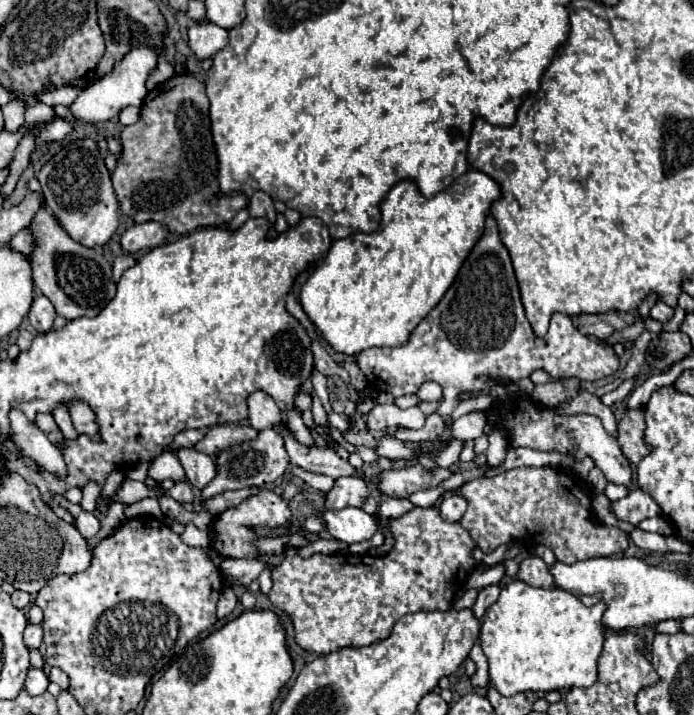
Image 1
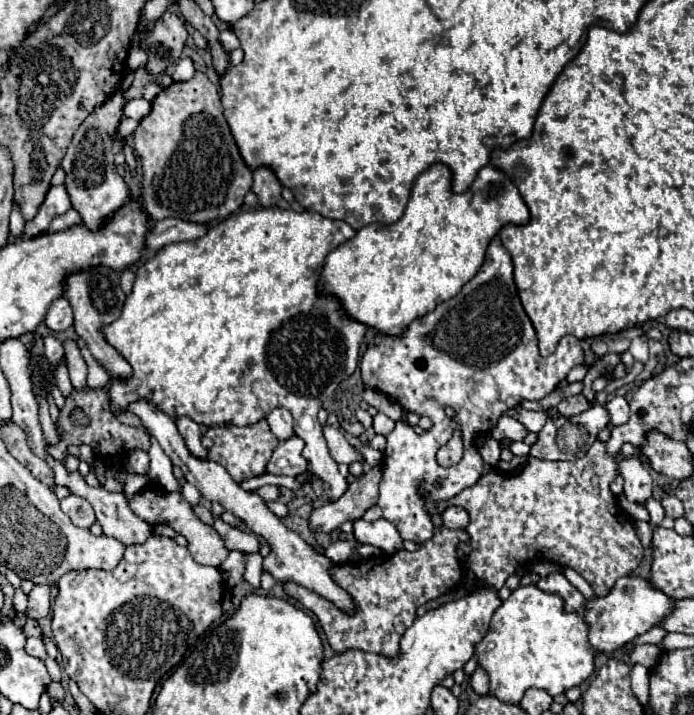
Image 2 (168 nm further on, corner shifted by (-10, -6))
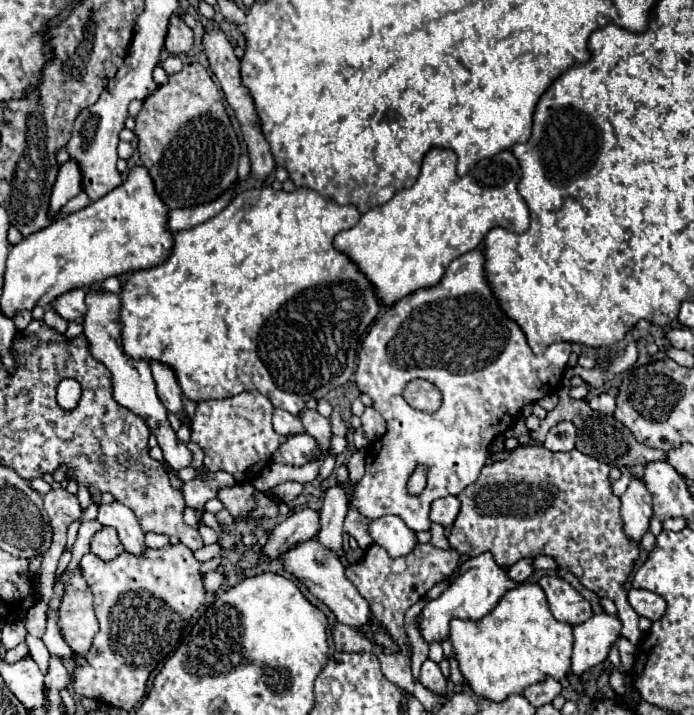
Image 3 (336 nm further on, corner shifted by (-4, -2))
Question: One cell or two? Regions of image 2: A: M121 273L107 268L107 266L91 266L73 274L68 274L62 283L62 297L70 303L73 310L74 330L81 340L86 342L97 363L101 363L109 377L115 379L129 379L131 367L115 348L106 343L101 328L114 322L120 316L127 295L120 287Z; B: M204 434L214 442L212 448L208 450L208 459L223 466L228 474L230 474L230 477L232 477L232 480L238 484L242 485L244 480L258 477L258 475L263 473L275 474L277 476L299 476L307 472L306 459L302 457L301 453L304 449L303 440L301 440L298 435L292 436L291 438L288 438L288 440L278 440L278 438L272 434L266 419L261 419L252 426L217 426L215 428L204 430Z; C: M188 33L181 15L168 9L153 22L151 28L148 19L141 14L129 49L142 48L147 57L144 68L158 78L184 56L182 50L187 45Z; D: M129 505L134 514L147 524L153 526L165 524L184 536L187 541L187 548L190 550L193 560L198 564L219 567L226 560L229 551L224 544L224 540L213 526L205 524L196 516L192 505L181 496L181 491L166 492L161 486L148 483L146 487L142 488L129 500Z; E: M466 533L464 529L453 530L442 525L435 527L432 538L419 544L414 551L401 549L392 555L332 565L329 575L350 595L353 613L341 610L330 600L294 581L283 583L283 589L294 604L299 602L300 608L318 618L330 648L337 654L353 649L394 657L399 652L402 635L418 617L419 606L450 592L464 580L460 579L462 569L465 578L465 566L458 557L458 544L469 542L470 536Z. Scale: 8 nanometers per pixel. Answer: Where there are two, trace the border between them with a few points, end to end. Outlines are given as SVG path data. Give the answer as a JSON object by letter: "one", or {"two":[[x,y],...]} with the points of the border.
{"A":"one","B":{"two":[[280,441],[273,449],[264,467],[265,472]]},"C":"one","D":"one","E":"one"}

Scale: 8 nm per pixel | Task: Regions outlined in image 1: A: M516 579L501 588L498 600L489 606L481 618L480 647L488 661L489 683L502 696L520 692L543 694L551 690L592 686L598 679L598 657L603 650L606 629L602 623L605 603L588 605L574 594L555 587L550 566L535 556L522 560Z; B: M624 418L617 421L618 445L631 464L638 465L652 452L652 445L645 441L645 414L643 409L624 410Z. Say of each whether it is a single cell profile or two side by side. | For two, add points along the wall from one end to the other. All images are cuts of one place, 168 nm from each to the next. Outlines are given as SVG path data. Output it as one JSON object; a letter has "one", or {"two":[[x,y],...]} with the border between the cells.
{"A":{"two":[[516,578],[538,587],[555,587]]},"B":"one"}

